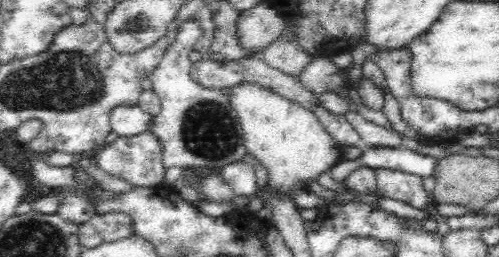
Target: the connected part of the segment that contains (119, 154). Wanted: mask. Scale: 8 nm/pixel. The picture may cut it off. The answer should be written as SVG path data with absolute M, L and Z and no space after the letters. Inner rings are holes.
M149 130L134 136L119 136L115 141L103 146L90 156L92 162L117 178L129 182L137 188L163 185L165 166L163 166L163 150L155 135Z

